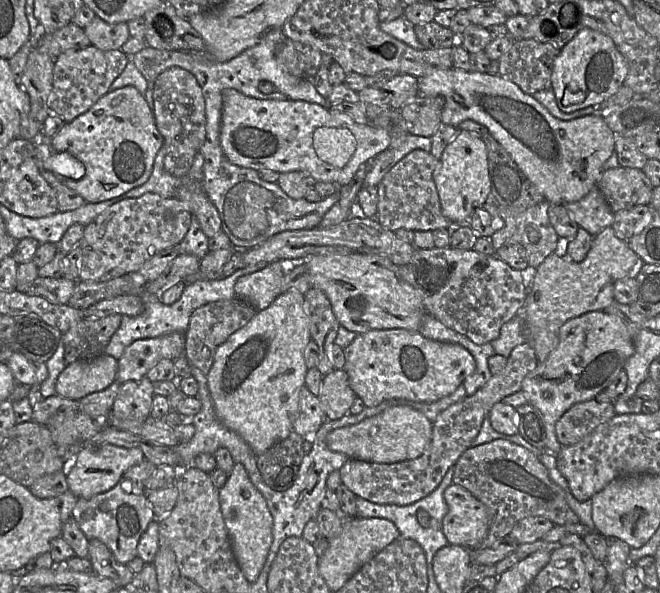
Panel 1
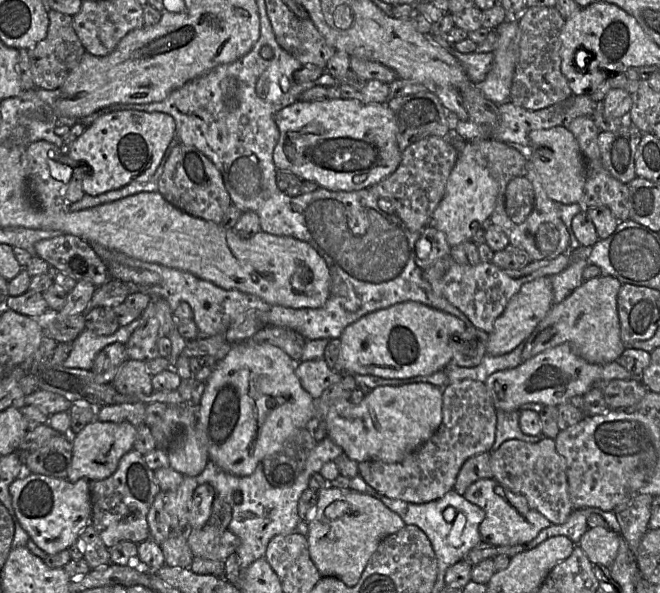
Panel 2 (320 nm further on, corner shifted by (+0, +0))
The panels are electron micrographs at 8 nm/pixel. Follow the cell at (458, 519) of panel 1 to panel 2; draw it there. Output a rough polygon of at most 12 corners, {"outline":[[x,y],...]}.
{"outline":[[493,478],[463,496],[484,543],[525,545],[551,522]]}

